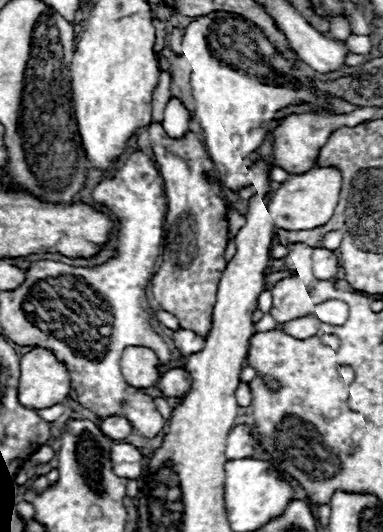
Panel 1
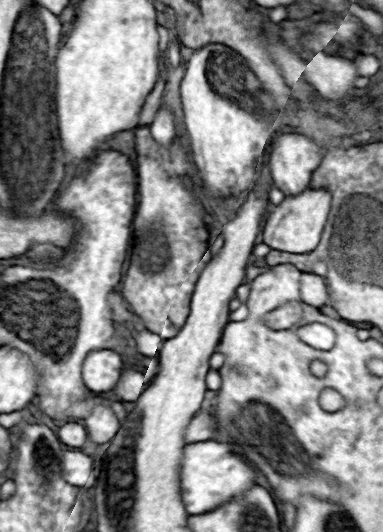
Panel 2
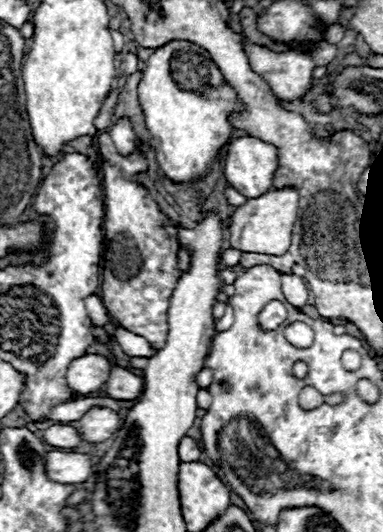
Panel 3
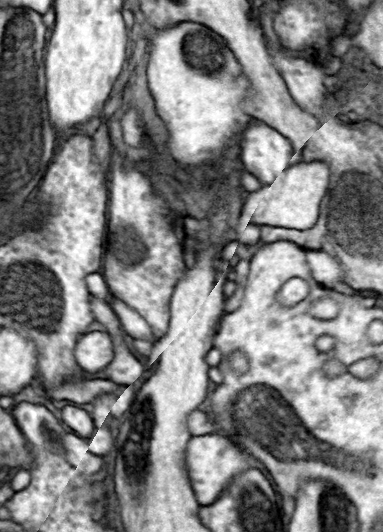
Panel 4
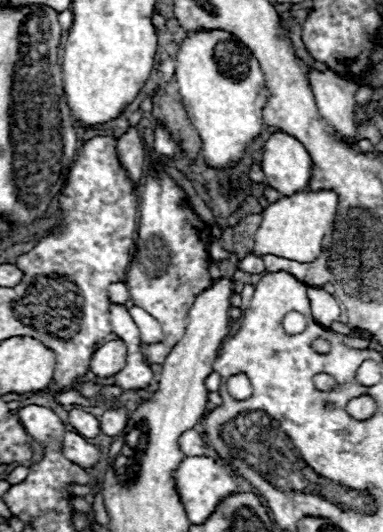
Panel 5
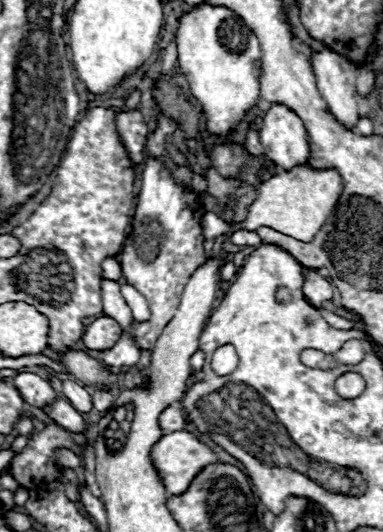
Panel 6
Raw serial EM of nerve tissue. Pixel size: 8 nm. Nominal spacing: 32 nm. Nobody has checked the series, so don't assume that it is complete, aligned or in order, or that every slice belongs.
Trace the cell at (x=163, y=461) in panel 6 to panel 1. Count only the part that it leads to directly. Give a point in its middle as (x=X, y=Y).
(x=255, y=495)

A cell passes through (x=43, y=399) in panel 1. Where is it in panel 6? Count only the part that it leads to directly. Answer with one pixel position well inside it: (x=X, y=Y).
(x=14, y=329)

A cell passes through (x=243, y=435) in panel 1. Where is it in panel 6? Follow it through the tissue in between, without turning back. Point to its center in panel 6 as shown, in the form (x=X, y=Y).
(x=171, y=419)

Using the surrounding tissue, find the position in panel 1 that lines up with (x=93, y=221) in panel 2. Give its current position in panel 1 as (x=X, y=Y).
(x=126, y=220)

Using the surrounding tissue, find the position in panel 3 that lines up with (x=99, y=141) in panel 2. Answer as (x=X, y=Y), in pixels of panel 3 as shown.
(x=67, y=145)

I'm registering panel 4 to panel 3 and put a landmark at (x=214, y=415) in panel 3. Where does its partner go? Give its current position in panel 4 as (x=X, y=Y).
(x=228, y=389)

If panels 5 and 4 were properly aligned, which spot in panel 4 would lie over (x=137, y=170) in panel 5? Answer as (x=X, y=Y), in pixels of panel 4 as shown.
(x=106, y=166)

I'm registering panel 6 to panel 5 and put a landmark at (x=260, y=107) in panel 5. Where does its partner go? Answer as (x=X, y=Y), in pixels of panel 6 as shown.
(x=260, y=84)

